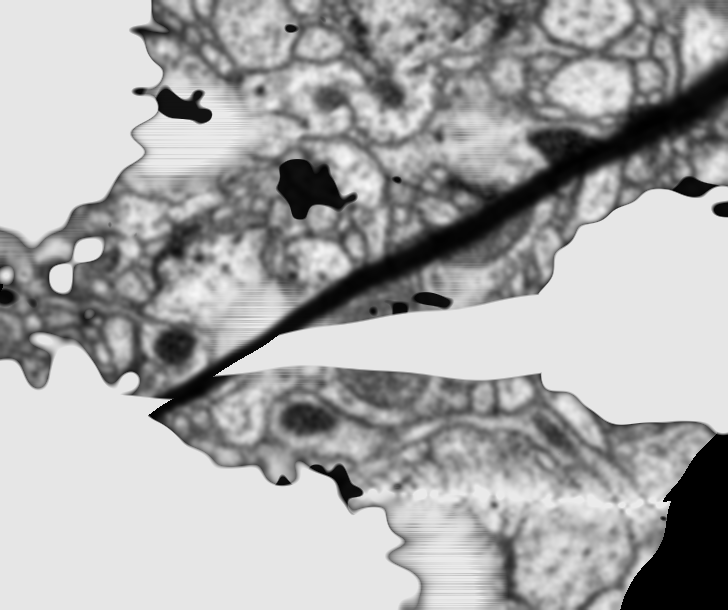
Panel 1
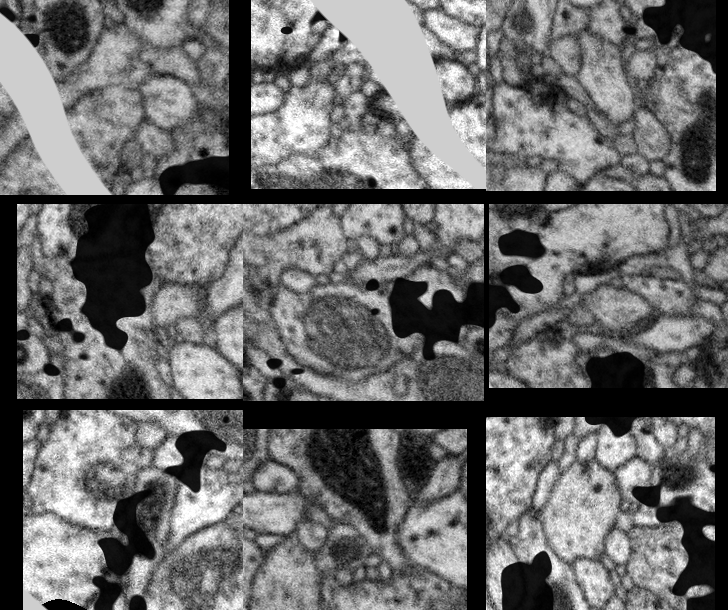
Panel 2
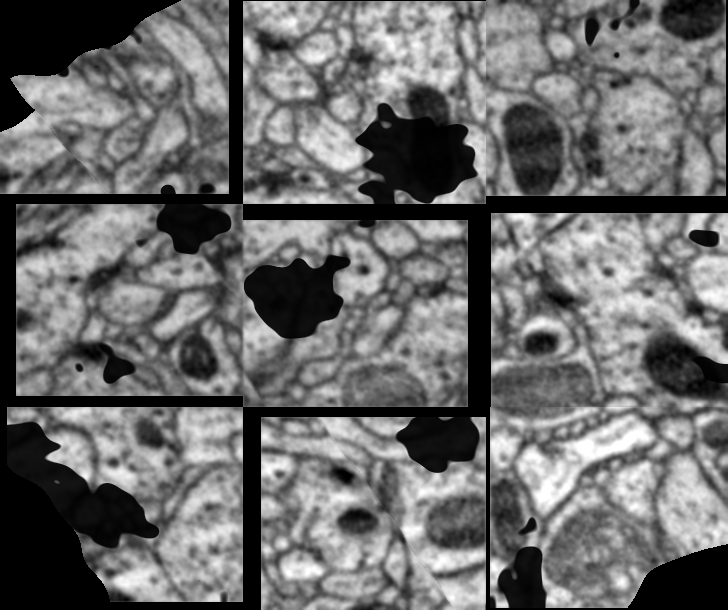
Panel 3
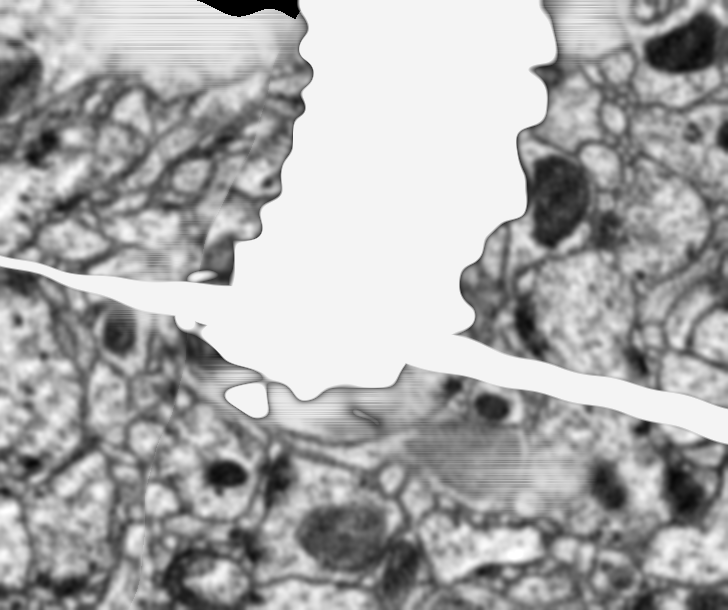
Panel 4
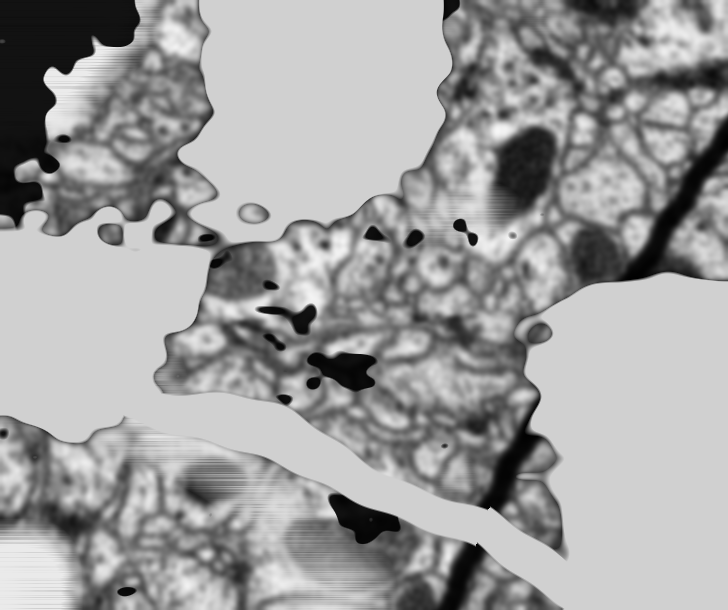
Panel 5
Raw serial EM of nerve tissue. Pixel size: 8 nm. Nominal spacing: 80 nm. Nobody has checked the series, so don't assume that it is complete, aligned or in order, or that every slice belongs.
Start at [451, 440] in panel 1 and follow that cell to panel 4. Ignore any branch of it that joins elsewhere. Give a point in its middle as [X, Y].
[325, 522]

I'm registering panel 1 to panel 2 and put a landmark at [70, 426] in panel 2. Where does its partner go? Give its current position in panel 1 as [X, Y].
[439, 459]

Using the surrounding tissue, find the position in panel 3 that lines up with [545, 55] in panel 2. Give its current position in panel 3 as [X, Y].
[256, 142]

